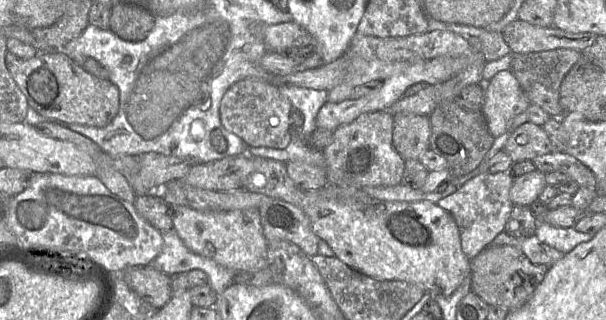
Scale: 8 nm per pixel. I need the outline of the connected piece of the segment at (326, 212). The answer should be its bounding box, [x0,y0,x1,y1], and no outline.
[240,157,471,296]

